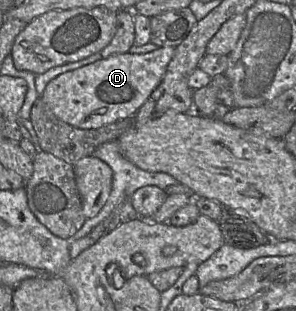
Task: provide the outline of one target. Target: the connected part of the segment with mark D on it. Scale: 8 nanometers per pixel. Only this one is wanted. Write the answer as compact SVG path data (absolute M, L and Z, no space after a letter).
M159 47L145 54L126 52L102 58L53 78L40 99L59 119L83 129L133 117L161 83L174 51L175 47Z

